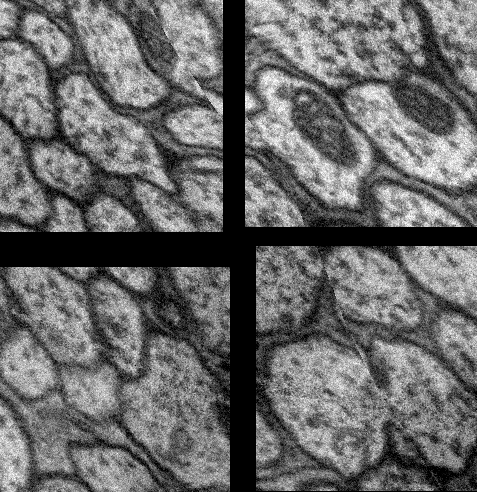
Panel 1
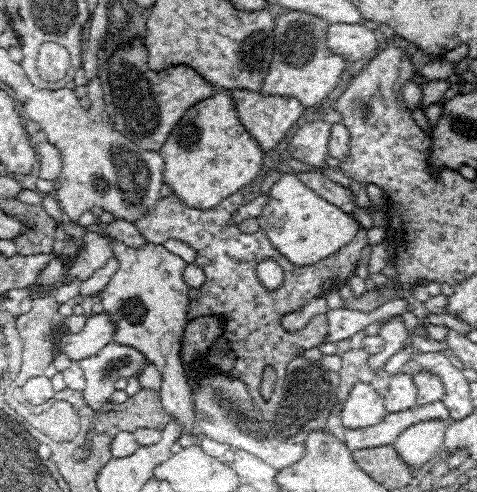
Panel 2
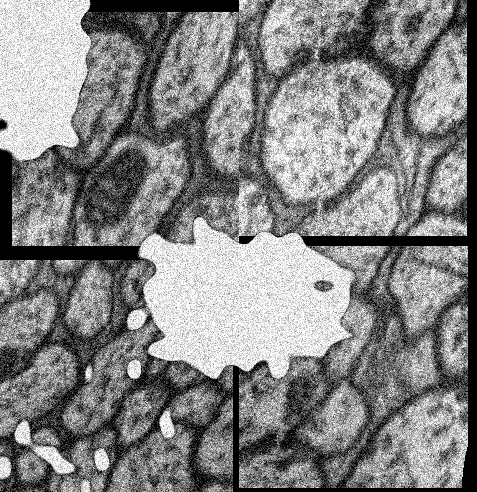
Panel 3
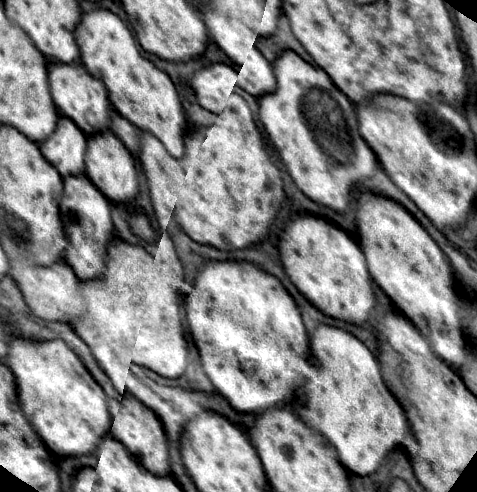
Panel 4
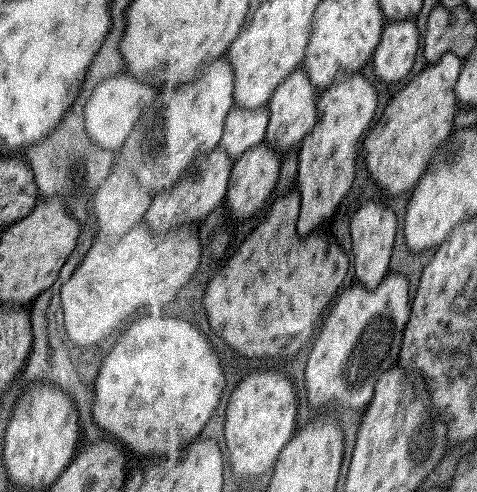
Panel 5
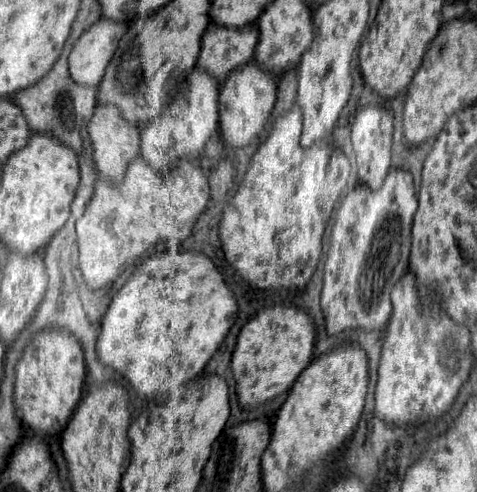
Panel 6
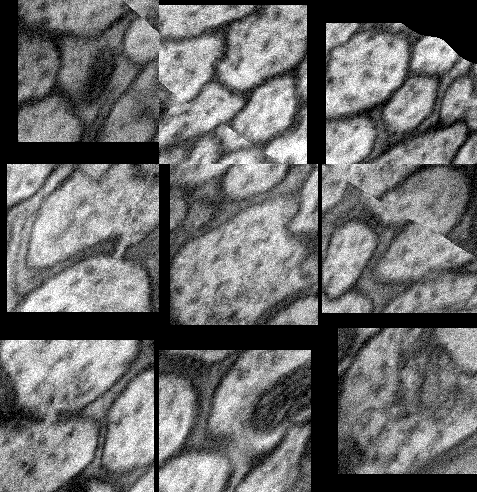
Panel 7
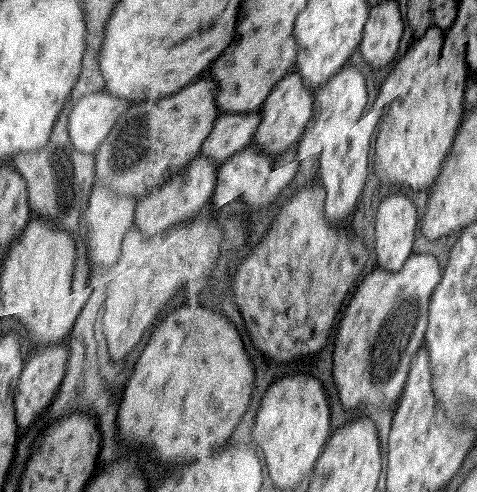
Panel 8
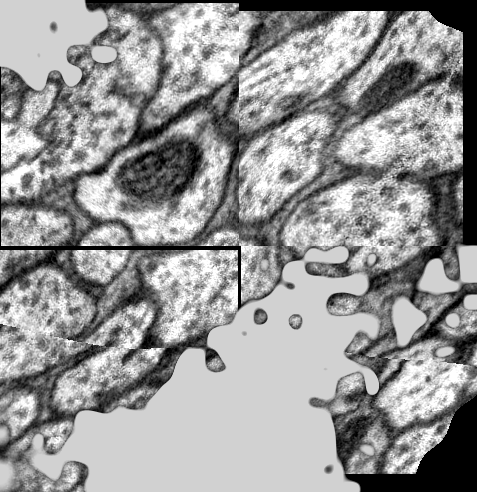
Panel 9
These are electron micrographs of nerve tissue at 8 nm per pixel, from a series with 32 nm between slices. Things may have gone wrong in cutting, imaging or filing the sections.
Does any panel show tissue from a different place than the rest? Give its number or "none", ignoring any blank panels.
2

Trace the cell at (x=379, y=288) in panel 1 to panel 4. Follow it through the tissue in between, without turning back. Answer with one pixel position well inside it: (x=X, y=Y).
(x=326, y=263)

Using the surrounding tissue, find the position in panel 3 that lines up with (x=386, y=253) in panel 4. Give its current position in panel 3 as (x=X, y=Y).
(x=200, y=76)

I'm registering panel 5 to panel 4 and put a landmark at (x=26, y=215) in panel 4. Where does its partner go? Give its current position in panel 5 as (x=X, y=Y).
(x=172, y=136)

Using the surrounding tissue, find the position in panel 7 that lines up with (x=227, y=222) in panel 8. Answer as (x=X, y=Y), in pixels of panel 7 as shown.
(x=194, y=204)

